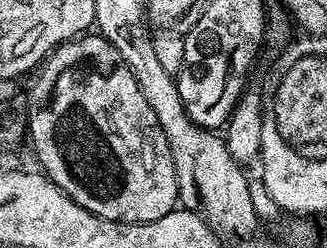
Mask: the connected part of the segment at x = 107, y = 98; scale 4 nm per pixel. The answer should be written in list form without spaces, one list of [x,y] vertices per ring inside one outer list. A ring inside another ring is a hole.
[[[88,32],[80,37],[72,38],[70,42],[62,42],[47,55],[38,74],[39,78],[30,79],[30,81],[32,80],[31,87],[27,90],[27,114],[31,119],[26,119],[25,130],[29,135],[29,142],[31,138],[32,148],[35,149],[35,158],[39,161],[38,169],[50,178],[54,186],[64,190],[81,208],[110,222],[152,222],[161,220],[161,216],[176,209],[179,202],[179,185],[169,140],[165,136],[157,116],[153,113],[153,108],[149,108],[149,100],[145,100],[145,95],[142,94],[129,64],[125,64],[125,60],[121,60],[121,52],[117,52],[117,48],[113,48],[113,44],[109,44],[109,40],[105,40],[98,32]]]

